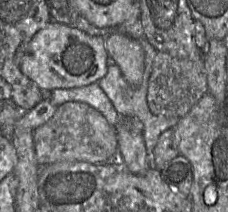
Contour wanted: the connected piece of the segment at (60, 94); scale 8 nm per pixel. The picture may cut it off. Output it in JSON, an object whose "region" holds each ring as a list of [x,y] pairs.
{"region":[[[97,82],[80,87],[53,89],[49,100],[56,107],[69,101],[84,102],[97,109],[110,125],[115,126],[119,122],[119,114]]]}

